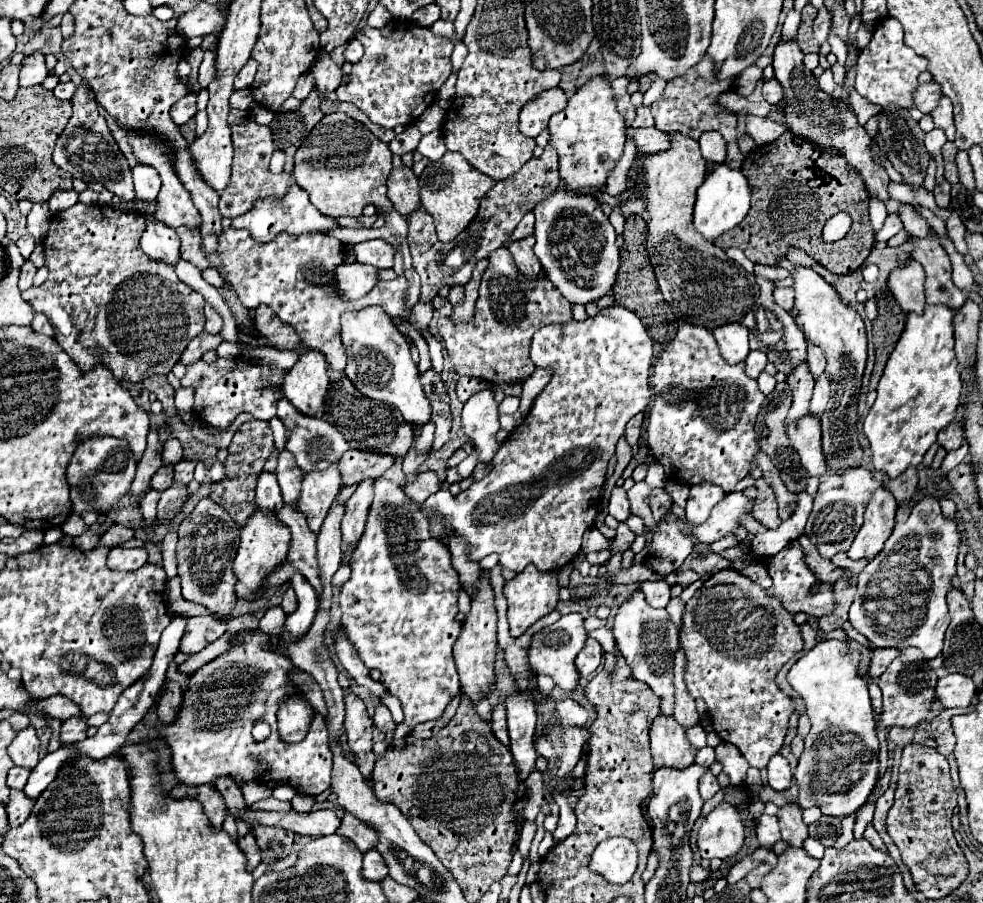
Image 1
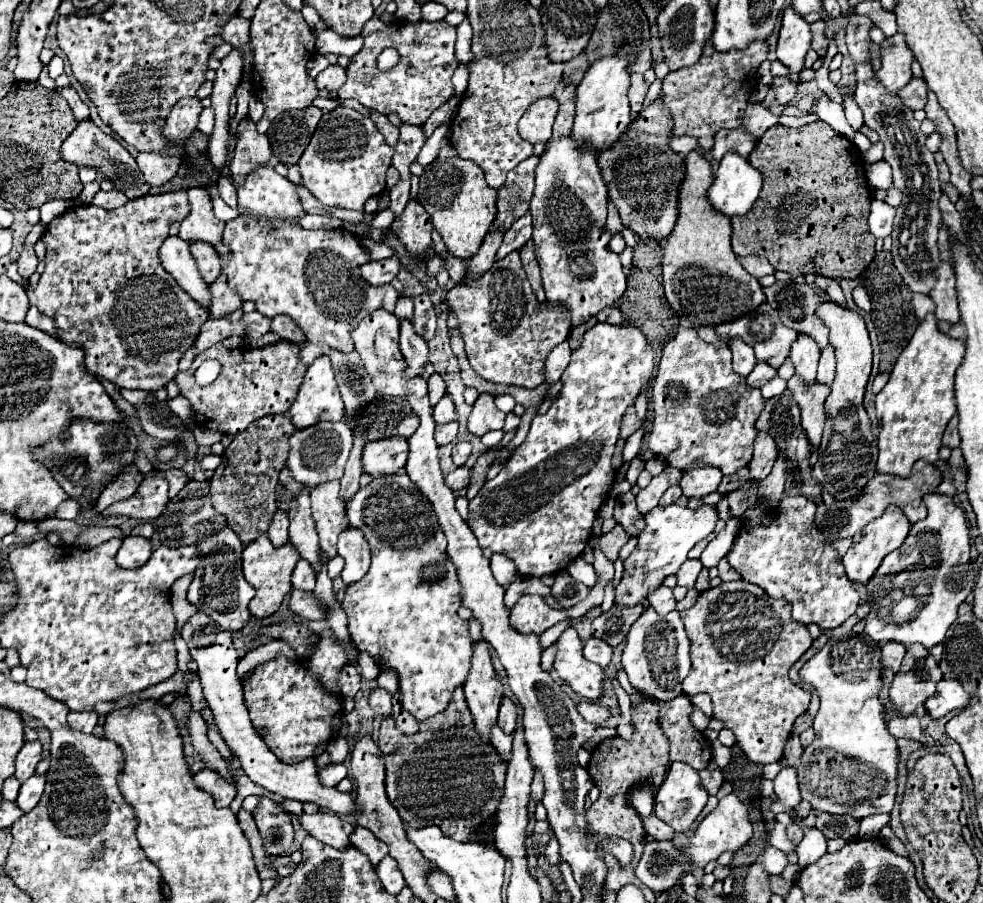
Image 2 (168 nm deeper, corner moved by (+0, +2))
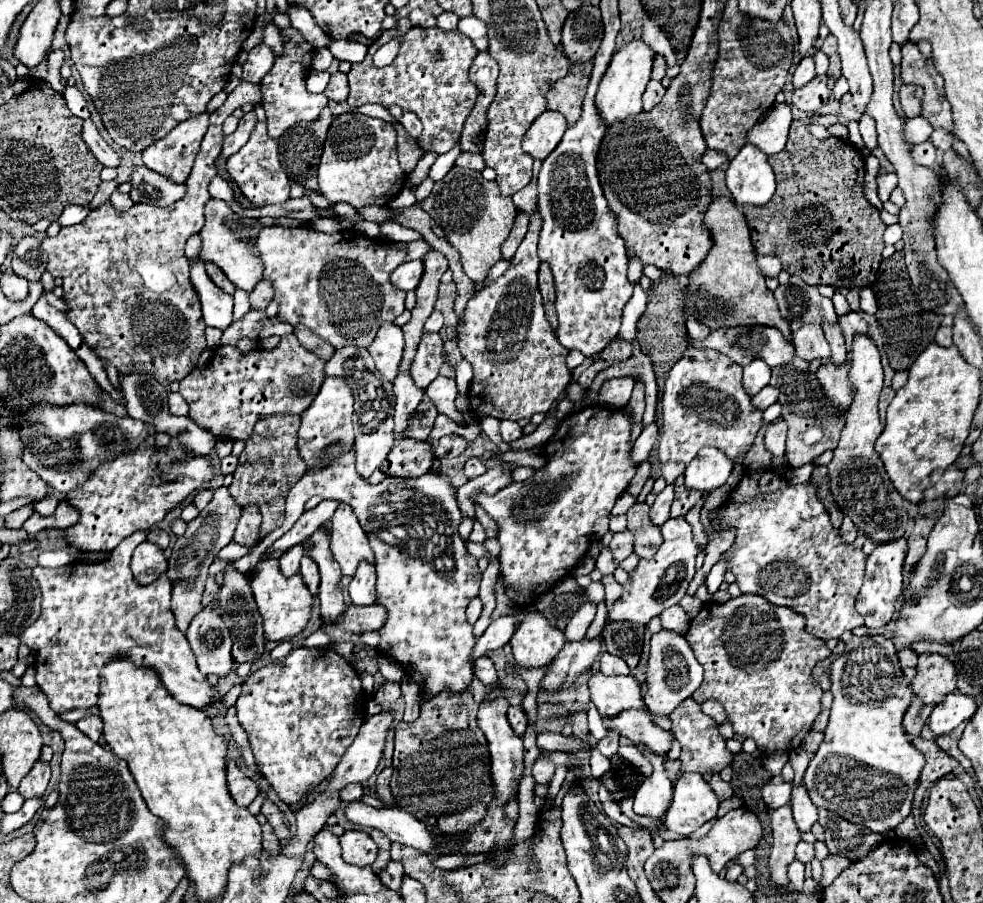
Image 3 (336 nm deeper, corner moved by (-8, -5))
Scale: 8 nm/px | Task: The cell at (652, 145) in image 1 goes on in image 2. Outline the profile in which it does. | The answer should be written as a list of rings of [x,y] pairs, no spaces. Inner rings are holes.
[[[671,136],[671,146],[677,154],[689,154],[691,150],[699,150],[697,140],[693,140],[691,136]]]

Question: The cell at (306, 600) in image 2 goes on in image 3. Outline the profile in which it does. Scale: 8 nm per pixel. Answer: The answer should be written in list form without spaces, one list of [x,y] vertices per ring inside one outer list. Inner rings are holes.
[[[349,605],[343,619],[337,623],[339,629],[353,631],[353,633],[365,633],[365,631],[377,631],[377,627],[385,625],[385,607],[381,605],[367,605],[357,607]]]

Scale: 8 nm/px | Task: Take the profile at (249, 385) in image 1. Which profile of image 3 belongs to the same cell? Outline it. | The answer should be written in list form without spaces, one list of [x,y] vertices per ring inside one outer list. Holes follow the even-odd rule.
[[[285,335],[281,337],[279,345],[271,351],[263,349],[253,349],[249,353],[241,353],[237,347],[217,347],[213,351],[211,361],[207,367],[195,367],[185,379],[181,379],[179,393],[189,405],[189,417],[215,437],[229,437],[233,441],[241,439],[247,441],[253,425],[275,413],[291,413],[291,415],[301,415],[317,397],[317,391],[321,389],[321,383],[325,379],[325,359],[313,355],[301,343],[297,341],[295,335]]]

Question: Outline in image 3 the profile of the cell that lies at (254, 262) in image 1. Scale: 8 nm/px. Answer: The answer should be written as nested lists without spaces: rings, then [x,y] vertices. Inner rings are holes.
[[[263,227],[257,237],[255,249],[261,253],[265,263],[265,279],[273,281],[275,301],[279,303],[279,319],[291,325],[305,325],[317,335],[321,335],[335,349],[343,345],[369,347],[375,333],[385,321],[395,321],[397,315],[405,311],[405,291],[389,283],[389,273],[407,257],[407,245],[371,239],[357,231],[339,231],[333,235],[313,231],[311,227],[283,229],[283,227]]]

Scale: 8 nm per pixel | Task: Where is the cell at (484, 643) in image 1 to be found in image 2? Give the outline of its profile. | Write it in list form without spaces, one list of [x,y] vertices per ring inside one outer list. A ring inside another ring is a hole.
[[[481,638],[473,644],[473,660],[469,676],[463,684],[467,706],[483,742],[489,742],[489,728],[497,720],[499,702],[503,698],[503,684],[493,670],[489,644]]]

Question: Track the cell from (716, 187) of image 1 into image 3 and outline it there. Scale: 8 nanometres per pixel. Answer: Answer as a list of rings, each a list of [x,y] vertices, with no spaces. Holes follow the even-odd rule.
[[[745,143],[729,163],[727,189],[737,205],[765,205],[775,193],[775,175],[767,155]]]

